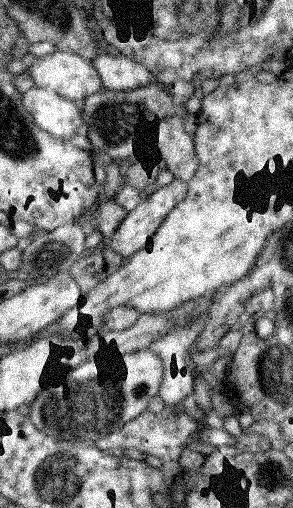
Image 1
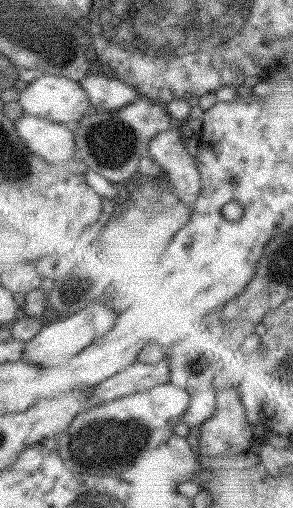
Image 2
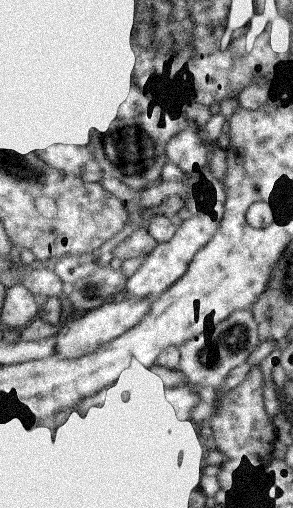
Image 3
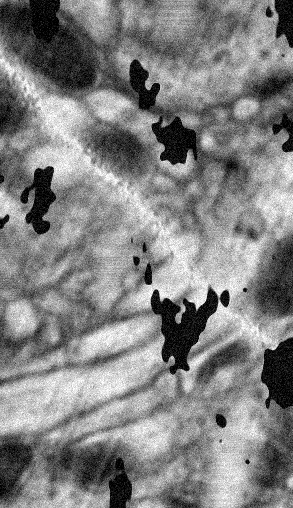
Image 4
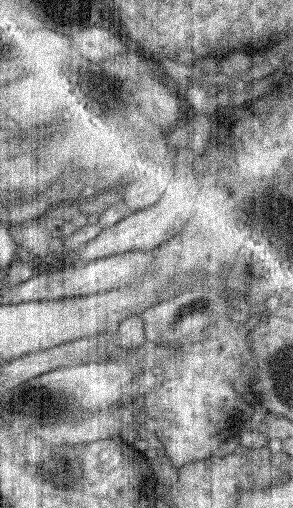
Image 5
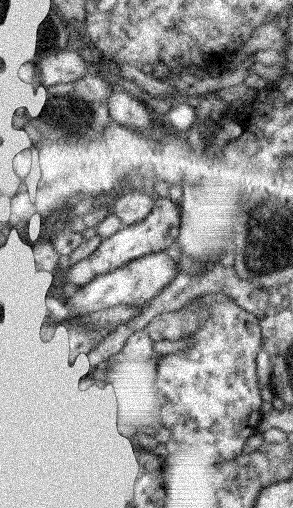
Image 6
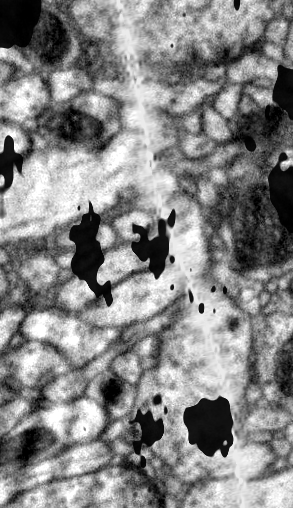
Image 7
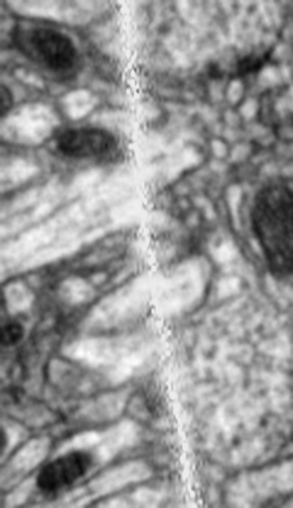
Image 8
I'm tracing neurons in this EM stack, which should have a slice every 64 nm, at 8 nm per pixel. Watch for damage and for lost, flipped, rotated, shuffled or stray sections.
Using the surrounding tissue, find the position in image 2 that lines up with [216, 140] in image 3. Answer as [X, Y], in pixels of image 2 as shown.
[193, 134]

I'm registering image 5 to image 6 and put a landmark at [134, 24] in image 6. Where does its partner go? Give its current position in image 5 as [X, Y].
[166, 7]

